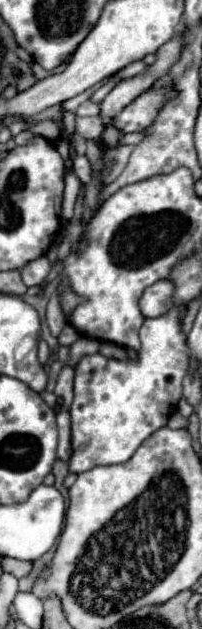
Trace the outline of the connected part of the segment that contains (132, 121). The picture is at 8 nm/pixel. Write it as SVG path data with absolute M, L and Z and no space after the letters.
M165 89L159 91L145 91L141 93L133 103L129 103L117 117L111 119L111 125L117 127L121 133L141 133L145 127L149 127L161 109L161 105L167 101L167 97L173 93L167 93Z

